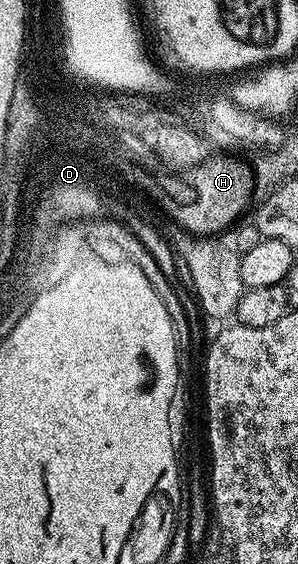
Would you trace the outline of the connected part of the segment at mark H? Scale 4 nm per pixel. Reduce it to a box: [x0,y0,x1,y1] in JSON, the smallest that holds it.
[175,152,256,236]

